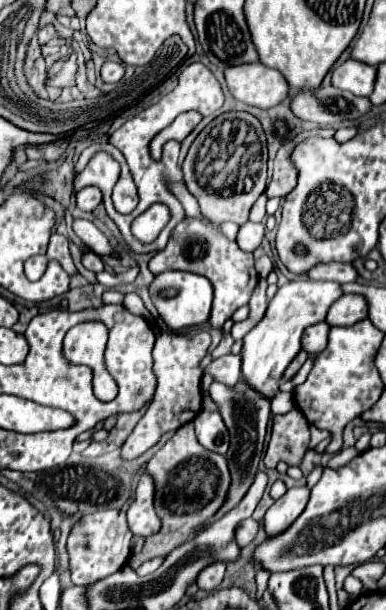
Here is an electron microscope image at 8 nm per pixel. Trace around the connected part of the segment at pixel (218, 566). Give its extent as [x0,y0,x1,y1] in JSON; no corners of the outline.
[196,562,226,592]

